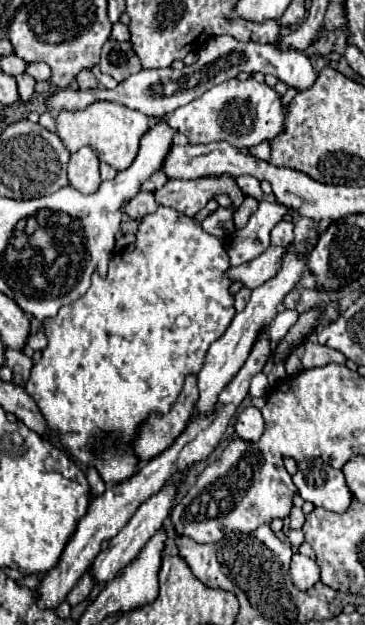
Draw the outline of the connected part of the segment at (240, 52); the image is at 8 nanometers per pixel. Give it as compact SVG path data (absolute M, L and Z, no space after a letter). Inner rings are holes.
M219 35L219 37L211 37L201 47L201 57L197 63L183 67L181 71L171 69L171 67L151 69L151 71L143 69L135 75L129 75L115 89L85 89L85 91L81 91L81 89L67 87L67 89L59 89L55 95L49 95L45 99L45 105L49 109L55 109L55 111L63 111L63 109L65 111L79 111L95 101L115 101L115 103L121 103L129 109L145 113L147 117L161 119L167 113L173 113L177 107L191 103L193 99L203 95L207 89L223 83L225 79L237 77L237 73L241 73L241 71L247 71L247 73L259 71L263 75L275 75L287 87L293 87L297 91L309 89L317 79L309 59L301 51L291 51L291 49L281 51L277 47L277 43L267 43L267 45L261 45L255 41L243 43L243 41L233 39L231 35Z

